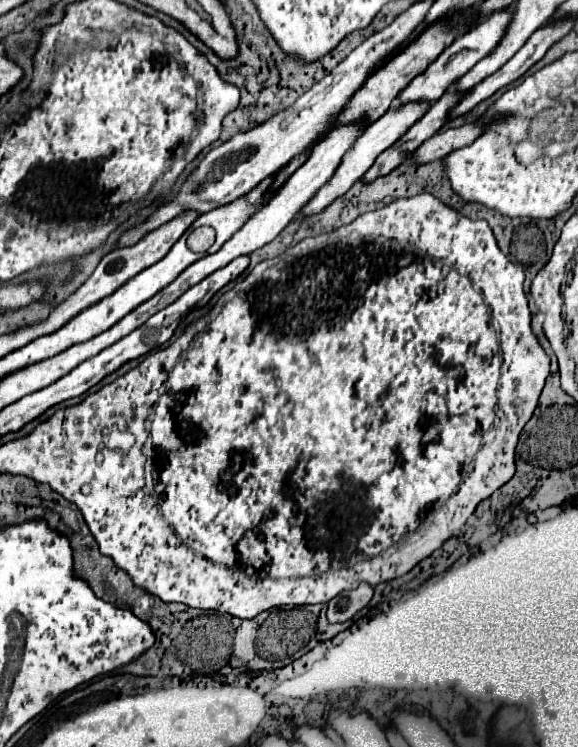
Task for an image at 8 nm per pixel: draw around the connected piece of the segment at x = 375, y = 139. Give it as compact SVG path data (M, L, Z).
M415 102L415 106L391 106L377 122L373 122L373 124L363 132L363 136L355 142L355 146L345 154L345 158L343 158L341 166L337 168L335 176L327 182L327 186L323 186L323 188L313 196L313 200L301 210L301 214L305 214L305 216L317 214L317 212L321 212L323 208L327 208L339 194L345 194L345 192L355 184L355 180L359 180L359 178L371 168L371 164L375 162L375 158L377 158L383 150L391 148L391 146L399 140L399 136L403 136L429 108L431 108L431 102L423 102L423 106L419 106L419 102Z

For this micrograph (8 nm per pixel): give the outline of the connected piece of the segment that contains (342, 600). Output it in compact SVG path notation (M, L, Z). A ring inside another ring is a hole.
M359 584L355 590L345 590L329 602L327 620L329 622L347 622L361 608L365 608L371 602L371 598L373 598L373 588L369 584Z

